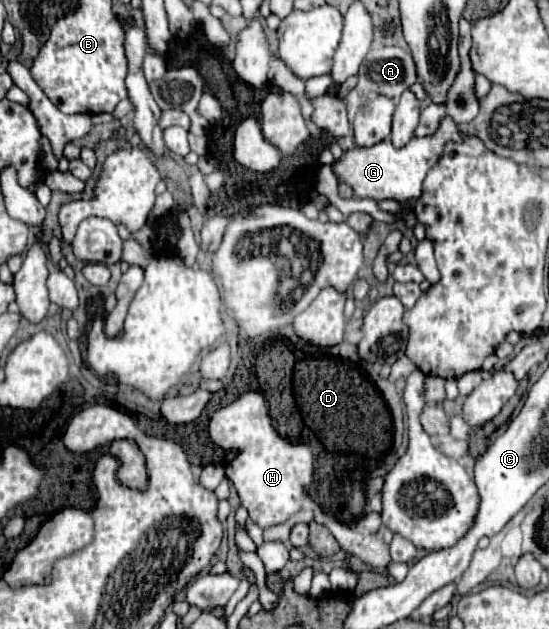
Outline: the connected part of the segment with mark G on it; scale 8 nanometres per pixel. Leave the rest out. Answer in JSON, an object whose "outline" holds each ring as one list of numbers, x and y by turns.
{"outline":[[443,116,439,128,431,136,411,138,403,148,395,148,391,140,383,140,371,148,353,148,347,150,341,160,333,164,333,172,339,180,349,184,357,198,373,198,373,200,395,200,395,202,411,202,421,198,423,180,427,172,439,162,443,156,443,148,449,142,461,142,463,134,451,116]]}

